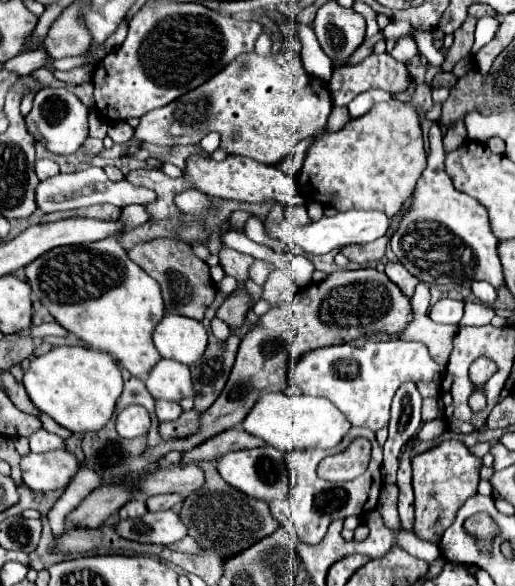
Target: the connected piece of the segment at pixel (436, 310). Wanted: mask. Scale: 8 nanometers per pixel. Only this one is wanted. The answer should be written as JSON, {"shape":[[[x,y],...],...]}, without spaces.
{"shape":[[[442,298],[430,310],[432,310],[432,320],[438,320],[438,324],[456,326],[464,314],[464,302],[458,302],[452,298]]]}

